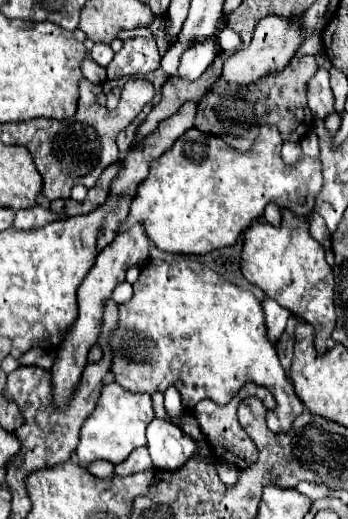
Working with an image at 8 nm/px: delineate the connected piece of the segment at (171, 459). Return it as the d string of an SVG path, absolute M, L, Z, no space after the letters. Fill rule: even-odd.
M154 419L148 425L148 451L156 469L176 471L194 455L196 443L180 427Z

